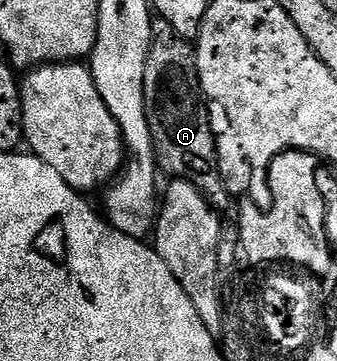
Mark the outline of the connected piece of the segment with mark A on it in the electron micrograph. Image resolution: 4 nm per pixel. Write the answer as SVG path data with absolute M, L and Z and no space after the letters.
M157 17L152 23L152 43L146 56L146 72L144 73L144 107L146 120L150 124L150 136L156 149L156 165L164 170L172 180L189 182L202 192L202 196L218 212L224 212L230 202L226 192L226 184L222 184L222 176L218 172L216 159L216 141L208 115L208 103L204 101L204 89L200 86L200 77L196 67L196 51L193 43L187 38L178 36L166 24L166 20Z

